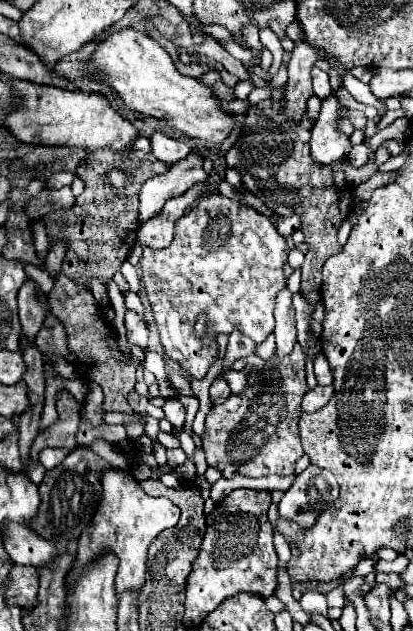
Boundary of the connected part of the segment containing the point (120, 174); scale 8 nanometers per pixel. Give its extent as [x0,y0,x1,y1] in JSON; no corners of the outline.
[105,170,131,188]

